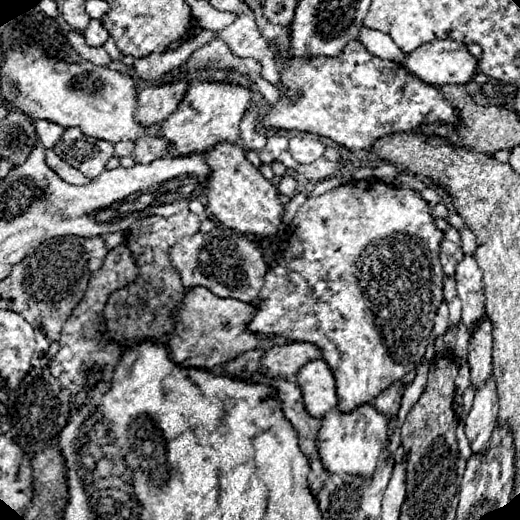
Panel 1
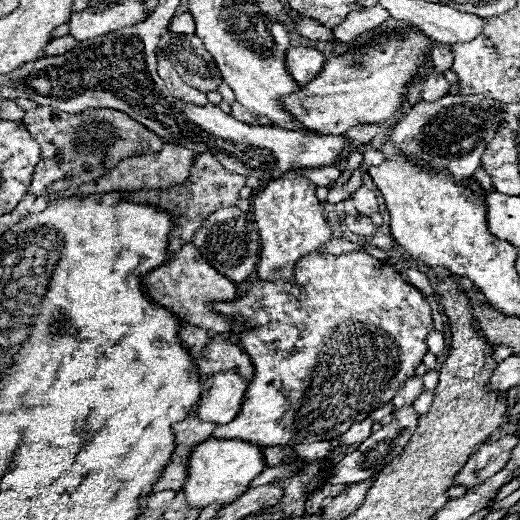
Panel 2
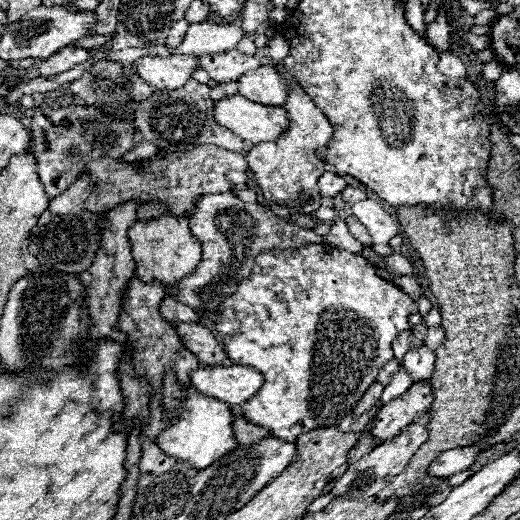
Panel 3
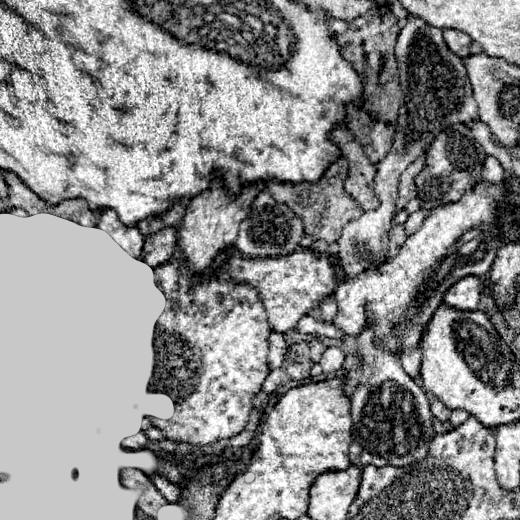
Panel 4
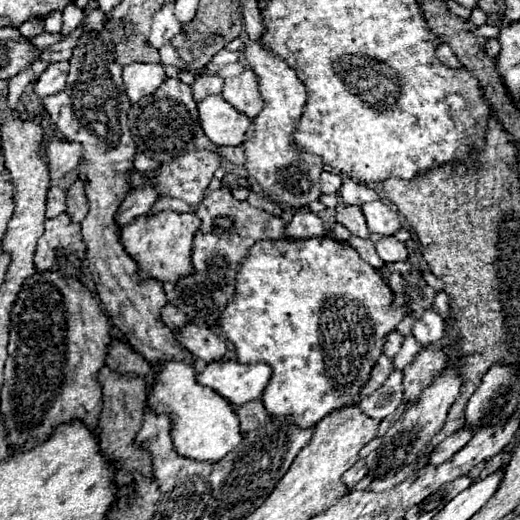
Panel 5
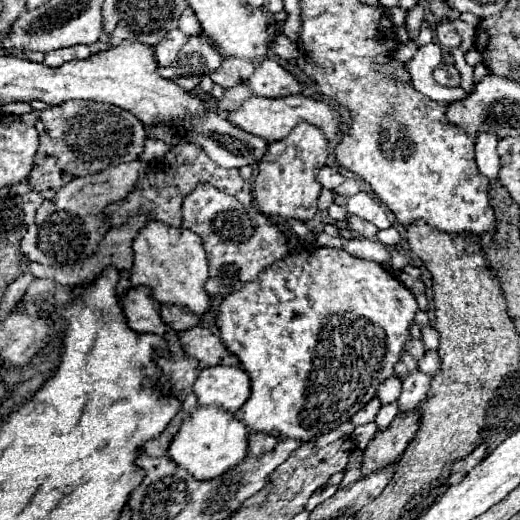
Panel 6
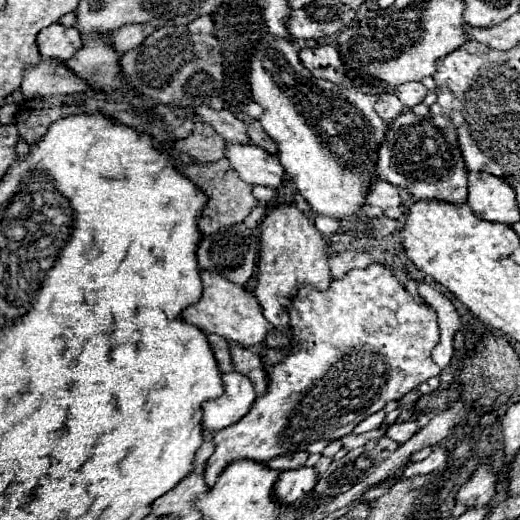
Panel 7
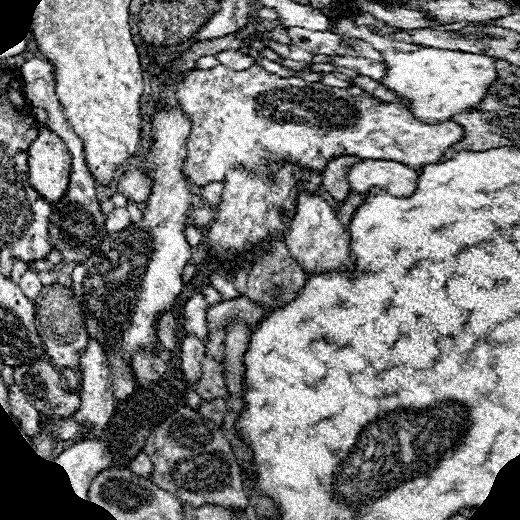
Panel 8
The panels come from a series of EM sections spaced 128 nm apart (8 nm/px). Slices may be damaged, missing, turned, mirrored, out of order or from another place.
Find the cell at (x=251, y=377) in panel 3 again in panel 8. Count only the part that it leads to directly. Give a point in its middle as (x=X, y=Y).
(x=398, y=178)

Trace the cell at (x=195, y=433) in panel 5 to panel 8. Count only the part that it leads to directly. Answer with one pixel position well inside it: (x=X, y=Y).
(x=435, y=84)

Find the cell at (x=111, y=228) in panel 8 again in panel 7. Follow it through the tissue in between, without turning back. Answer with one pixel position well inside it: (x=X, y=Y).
(x=385, y=195)

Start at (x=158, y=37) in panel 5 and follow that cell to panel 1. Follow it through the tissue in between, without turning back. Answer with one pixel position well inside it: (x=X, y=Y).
(x=57, y=163)

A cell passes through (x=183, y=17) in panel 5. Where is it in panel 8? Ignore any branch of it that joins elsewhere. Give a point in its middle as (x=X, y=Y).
(x=141, y=464)

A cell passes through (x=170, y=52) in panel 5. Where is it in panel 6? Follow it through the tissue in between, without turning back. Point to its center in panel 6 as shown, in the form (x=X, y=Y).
(x=233, y=71)

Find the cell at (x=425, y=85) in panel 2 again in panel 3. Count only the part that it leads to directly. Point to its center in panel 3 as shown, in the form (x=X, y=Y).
(x=450, y=65)

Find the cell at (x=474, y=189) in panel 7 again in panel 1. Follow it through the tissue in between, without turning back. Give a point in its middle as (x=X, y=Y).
(x=441, y=62)

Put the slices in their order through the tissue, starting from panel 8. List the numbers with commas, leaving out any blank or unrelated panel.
8, 7, 4, 2, 1, 6, 3, 5

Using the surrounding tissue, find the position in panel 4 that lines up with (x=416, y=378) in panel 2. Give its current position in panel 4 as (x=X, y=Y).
(x=157, y=426)

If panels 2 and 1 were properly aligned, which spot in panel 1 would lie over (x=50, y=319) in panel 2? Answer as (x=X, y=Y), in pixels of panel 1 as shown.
(x=138, y=441)

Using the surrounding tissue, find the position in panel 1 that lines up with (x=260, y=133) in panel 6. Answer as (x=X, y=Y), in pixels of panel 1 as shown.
(x=178, y=163)

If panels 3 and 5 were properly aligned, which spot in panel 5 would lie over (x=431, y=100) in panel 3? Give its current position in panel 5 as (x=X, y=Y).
(x=417, y=86)

